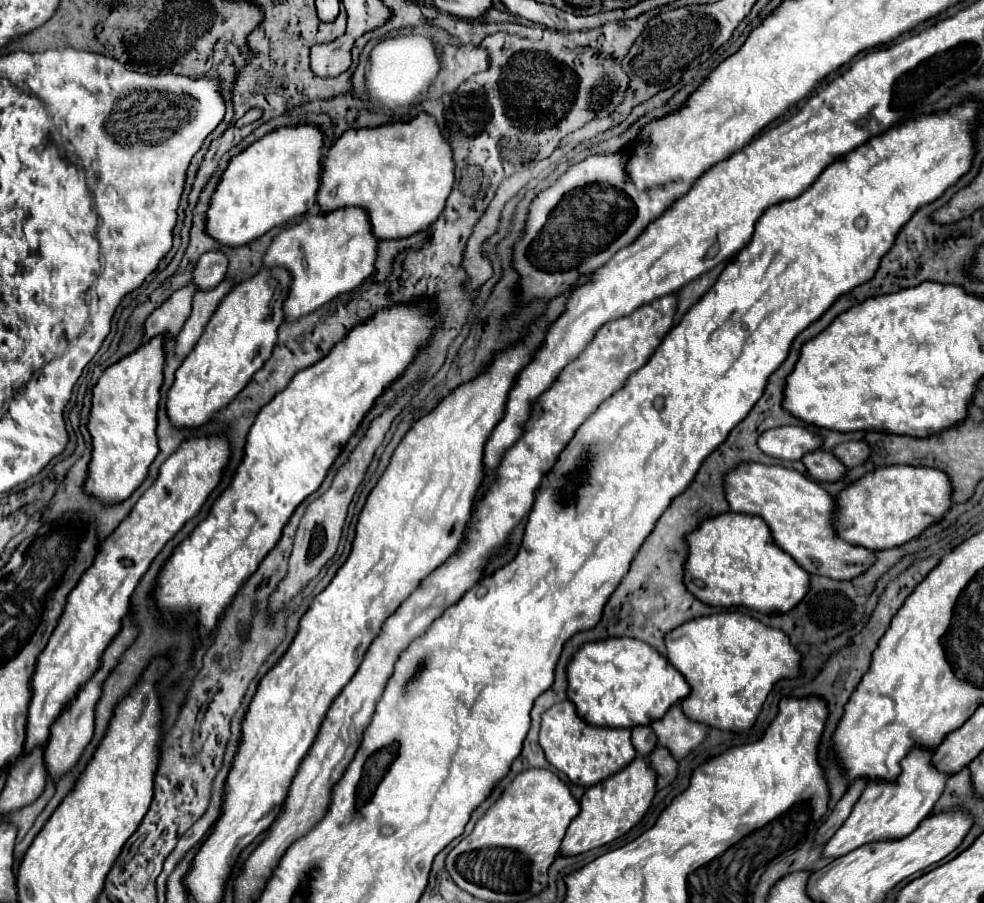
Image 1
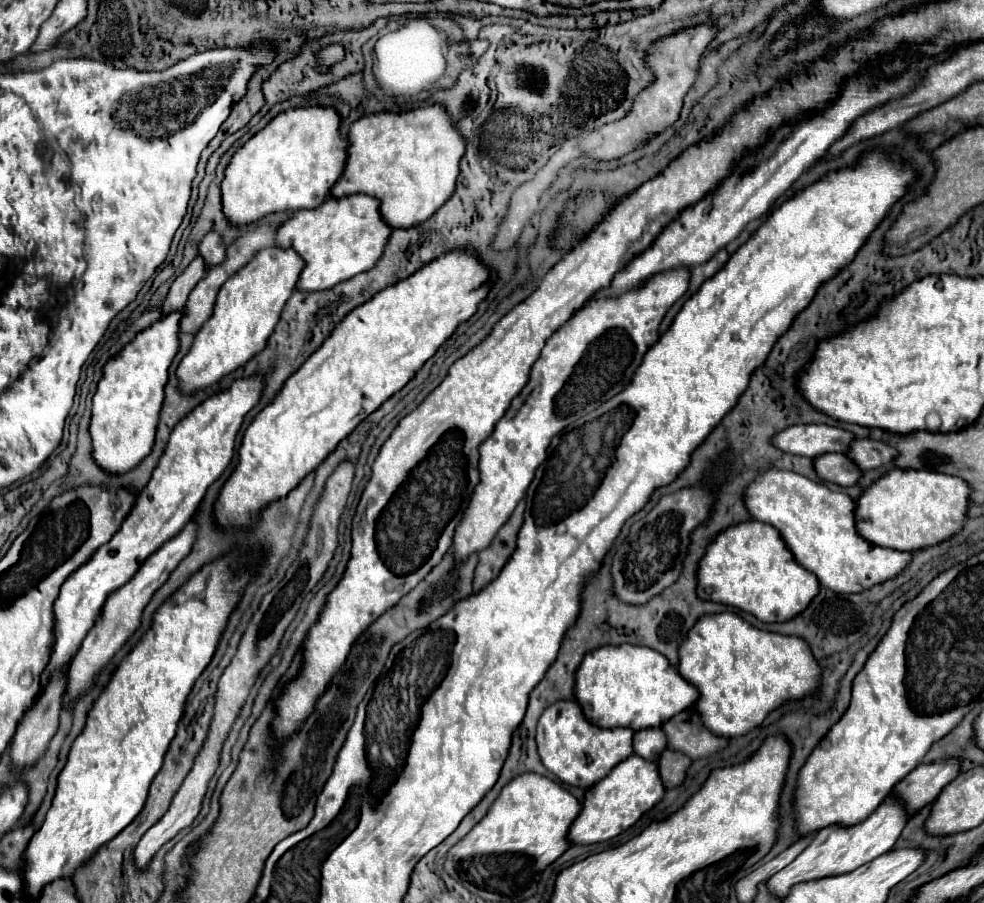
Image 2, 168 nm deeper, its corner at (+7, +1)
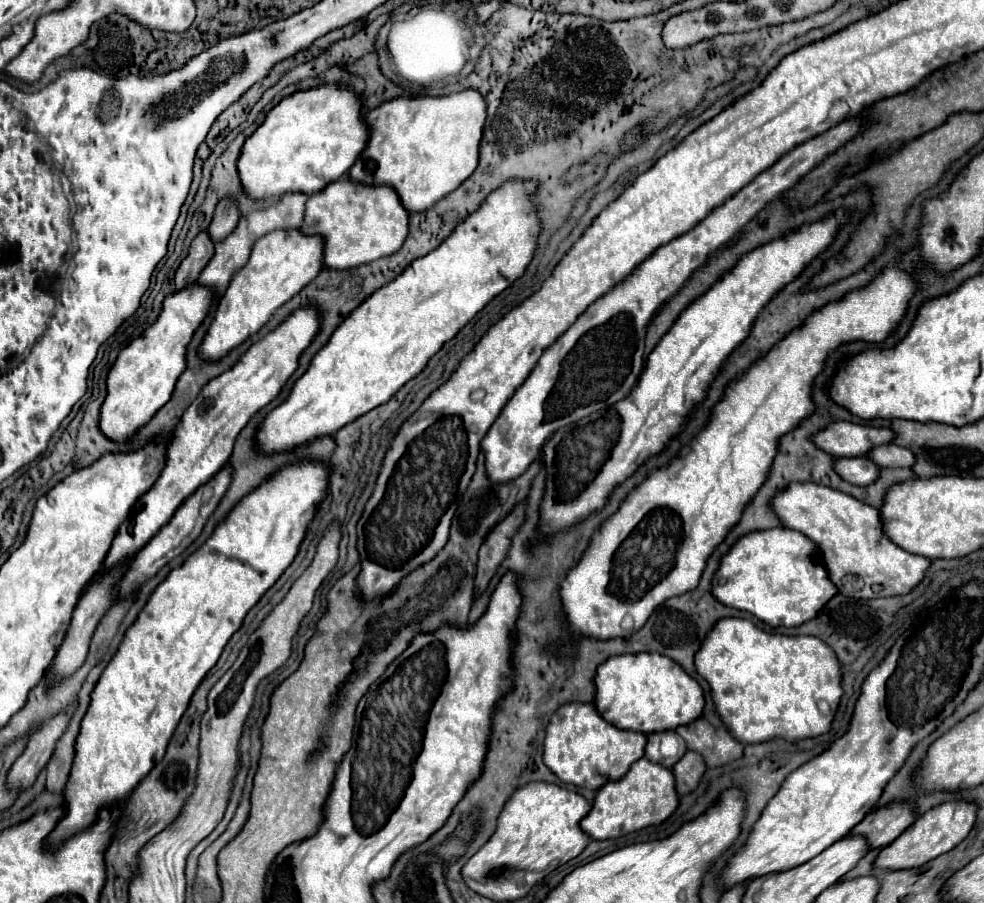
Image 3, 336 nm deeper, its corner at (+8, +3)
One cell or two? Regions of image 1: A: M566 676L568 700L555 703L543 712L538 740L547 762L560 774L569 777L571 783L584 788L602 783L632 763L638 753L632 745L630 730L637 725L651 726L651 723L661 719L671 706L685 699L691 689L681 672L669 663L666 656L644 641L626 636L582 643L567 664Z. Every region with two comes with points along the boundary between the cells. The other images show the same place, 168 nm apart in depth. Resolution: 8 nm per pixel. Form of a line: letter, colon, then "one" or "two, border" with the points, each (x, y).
A: two, border (568, 699), (574, 706), (576, 713), (588, 724), (625, 727), (629, 730)

